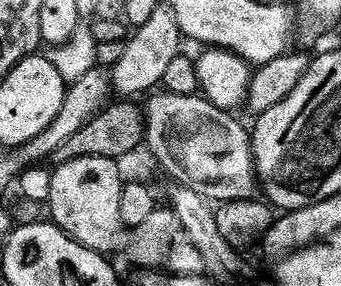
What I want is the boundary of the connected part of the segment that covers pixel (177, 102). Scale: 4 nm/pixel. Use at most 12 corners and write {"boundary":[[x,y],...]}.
{"boundary":[[158,89],[145,150],[218,203],[259,194],[250,132],[201,93]]}

